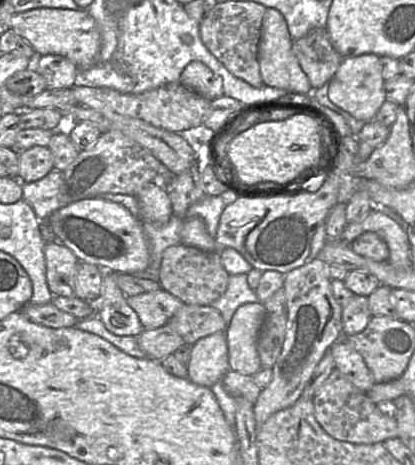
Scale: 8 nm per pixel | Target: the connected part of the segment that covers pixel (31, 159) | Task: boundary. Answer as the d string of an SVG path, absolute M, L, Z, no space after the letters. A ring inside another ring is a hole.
M34 145L18 152L19 171L17 179L20 182L33 182L43 178L54 169L50 149L43 145Z

